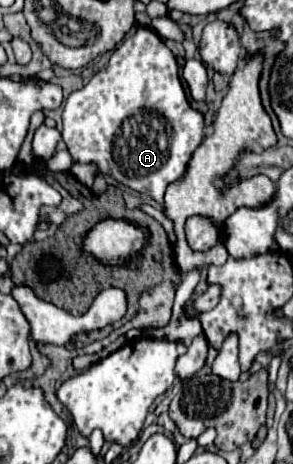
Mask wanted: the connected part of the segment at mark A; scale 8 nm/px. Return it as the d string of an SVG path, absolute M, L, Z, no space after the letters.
M139 27L135 35L127 37L113 51L105 71L95 73L85 87L67 97L61 137L73 161L93 163L99 175L111 175L121 185L163 203L167 187L183 179L193 151L201 145L203 127L203 115L195 111L185 97L175 55L153 29Z

